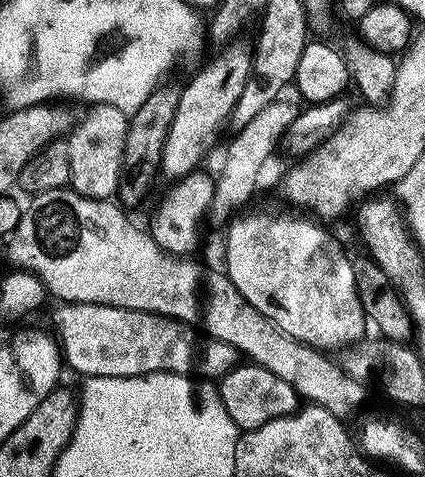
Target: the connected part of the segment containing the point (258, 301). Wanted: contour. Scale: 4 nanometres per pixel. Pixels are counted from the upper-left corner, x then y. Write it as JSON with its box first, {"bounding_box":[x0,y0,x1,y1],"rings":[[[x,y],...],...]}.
{"bounding_box":[225,215,367,353],"rings":[[[245,215],[234,218],[228,224],[229,236],[225,239],[225,263],[229,280],[235,285],[235,289],[239,289],[239,293],[245,298],[255,309],[259,309],[259,313],[263,313],[263,317],[267,317],[277,326],[285,335],[289,335],[293,339],[297,339],[301,343],[306,343],[308,347],[315,347],[322,353],[340,352],[346,345],[352,344],[355,337],[352,331],[361,331],[367,327],[365,310],[361,304],[359,291],[357,289],[357,270],[354,260],[349,260],[349,255],[324,231],[318,222],[305,219],[280,219],[277,215]]]}

